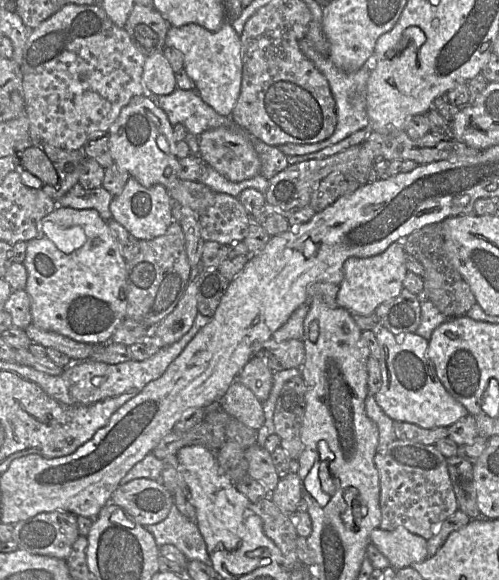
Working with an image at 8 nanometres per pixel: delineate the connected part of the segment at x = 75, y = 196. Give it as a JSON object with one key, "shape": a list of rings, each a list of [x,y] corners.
{"shape":[[[77,183],[67,194],[57,200],[57,206],[70,207],[77,210],[95,209],[101,218],[108,223],[112,219],[110,203],[113,197],[103,187],[84,189]]]}

